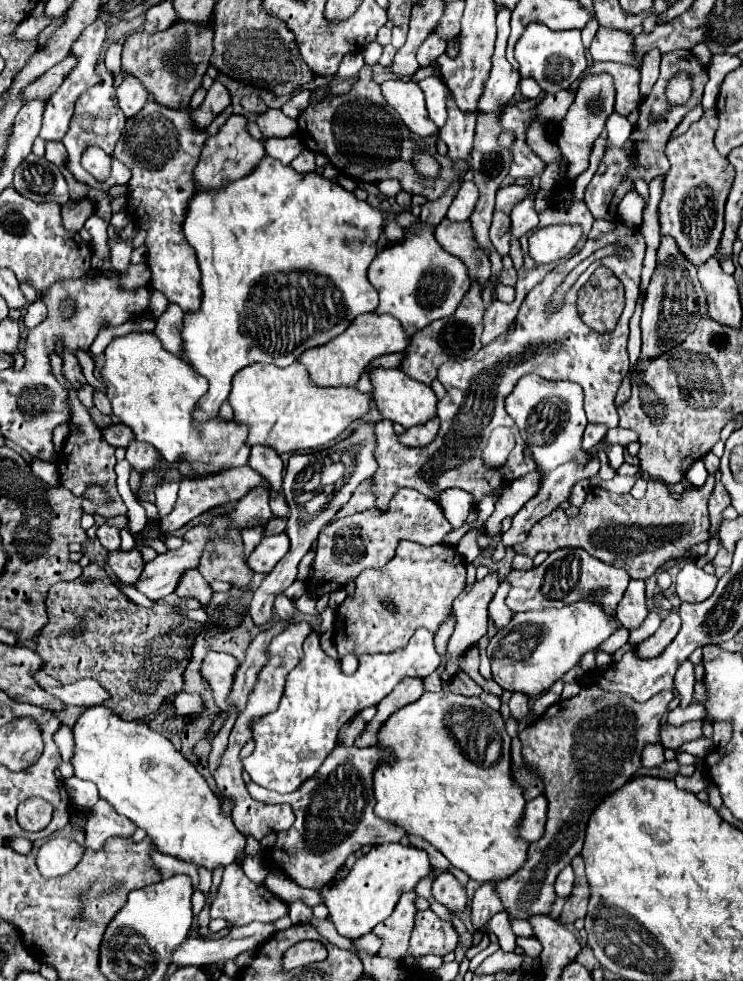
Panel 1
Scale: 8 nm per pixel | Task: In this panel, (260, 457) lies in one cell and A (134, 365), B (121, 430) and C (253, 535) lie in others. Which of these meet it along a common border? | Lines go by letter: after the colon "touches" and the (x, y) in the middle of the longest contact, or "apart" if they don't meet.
A: touches (249, 454)
B: apart
C: apart

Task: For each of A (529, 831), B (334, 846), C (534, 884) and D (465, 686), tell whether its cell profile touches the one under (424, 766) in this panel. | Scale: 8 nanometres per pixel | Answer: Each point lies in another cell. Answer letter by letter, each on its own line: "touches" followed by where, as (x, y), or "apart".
A: touches (520, 824)
B: touches (374, 772)
C: touches (520, 868)
D: touches (460, 694)

